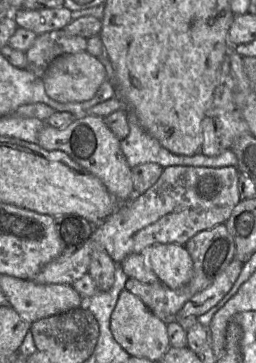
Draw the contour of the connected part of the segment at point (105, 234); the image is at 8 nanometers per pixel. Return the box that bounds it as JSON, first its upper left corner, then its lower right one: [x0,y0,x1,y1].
[33,165,240,284]

